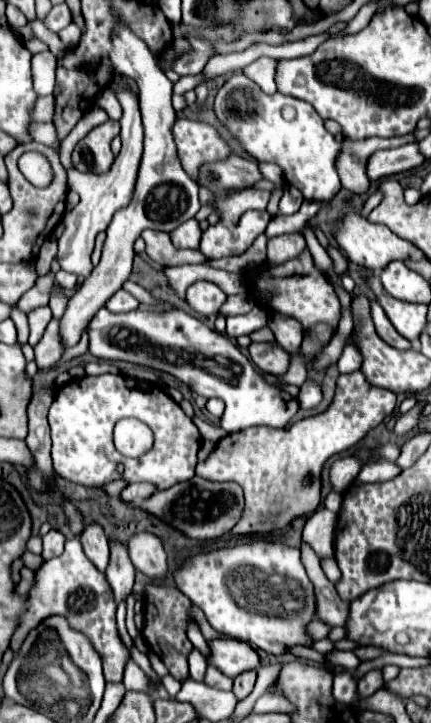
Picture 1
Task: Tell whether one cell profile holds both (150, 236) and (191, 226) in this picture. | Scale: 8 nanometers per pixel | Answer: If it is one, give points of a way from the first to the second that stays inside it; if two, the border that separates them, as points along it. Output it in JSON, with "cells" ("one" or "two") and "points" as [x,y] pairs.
{"cells":"two","points":[[169,233],[169,236],[171,237],[172,243],[175,245],[175,248],[178,248],[179,250],[198,249]]}

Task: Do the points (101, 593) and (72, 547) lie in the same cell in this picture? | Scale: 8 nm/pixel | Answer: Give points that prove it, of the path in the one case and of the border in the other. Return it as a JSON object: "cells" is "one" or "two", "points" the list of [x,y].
{"cells":"one","points":[[86,571]]}

